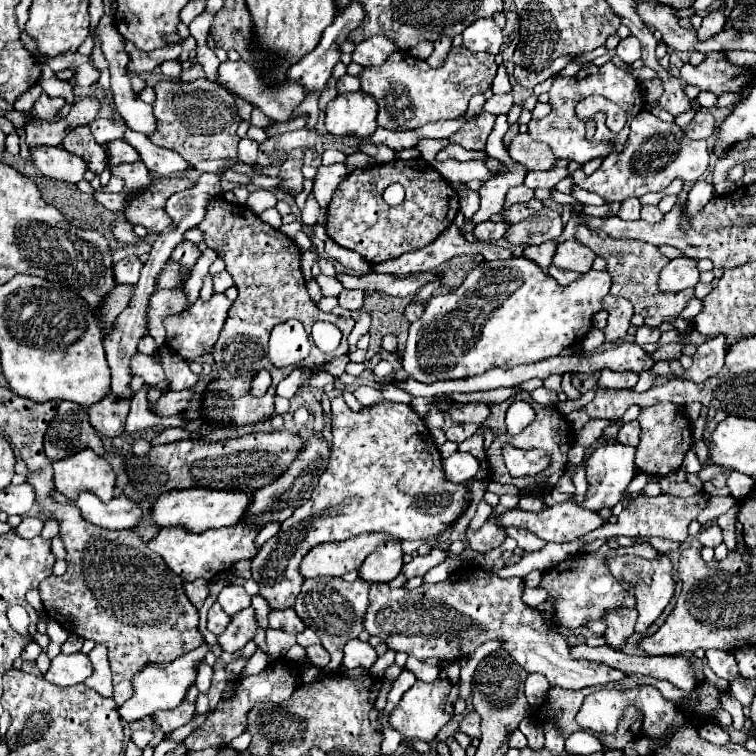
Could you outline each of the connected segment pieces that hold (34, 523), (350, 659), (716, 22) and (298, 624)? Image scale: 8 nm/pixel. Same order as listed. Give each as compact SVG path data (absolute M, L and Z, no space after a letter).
M25 516L25 518L21 520L21 524L19 524L17 528L13 528L13 534L19 534L21 538L33 538L33 536L39 536L41 528L43 528L43 520Z
M351 640L345 644L345 668L371 670L375 662L377 662L377 652L369 642Z
M723 2L717 10L709 12L707 16L703 16L703 24L701 24L701 28L697 30L697 34L699 34L701 40L707 40L707 38L711 38L713 34L721 32L723 24L725 24L725 2Z
M287 608L287 610L271 610L269 612L269 628L281 628L285 632L297 634L305 628L305 624L301 622L301 618L295 614L293 608Z

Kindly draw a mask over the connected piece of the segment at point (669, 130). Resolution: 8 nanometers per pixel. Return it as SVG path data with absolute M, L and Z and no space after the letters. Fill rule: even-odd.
M639 112L631 120L631 134L629 134L629 140L627 140L623 152L609 154L591 176L585 176L581 168L575 170L571 176L573 176L575 184L581 186L583 190L597 192L605 200L613 202L613 200L627 200L631 196L641 196L641 194L647 194L647 192L661 192L675 178L681 178L685 182L697 182L707 172L707 166L709 166L709 154L707 154L705 140L689 140L679 126L665 124L657 116L653 116L651 112Z

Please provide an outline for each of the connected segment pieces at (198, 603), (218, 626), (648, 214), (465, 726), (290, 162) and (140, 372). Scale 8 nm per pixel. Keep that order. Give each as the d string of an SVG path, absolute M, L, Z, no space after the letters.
M199 578L195 582L185 582L185 594L195 608L201 608L207 598L207 580Z
M215 602L215 604L209 608L209 616L207 616L207 630L219 636L219 634L227 628L227 624L229 624L229 622L231 622L231 616L229 616L229 614L225 614L225 612L223 612L223 608Z
M643 206L641 208L641 218L649 224L659 224L663 220L663 212L657 206Z
M471 710L471 712L463 714L463 718L461 718L461 722L459 722L459 728L457 728L457 730L459 730L459 732L463 732L463 734L467 734L467 736L471 736L471 738L479 738L479 736L481 736L479 722L481 722L479 714L477 714L475 710Z
M293 150L293 154L289 154L287 162L283 162L279 178L281 178L281 186L283 190L287 190L291 196L299 196L303 192L303 174L301 174L301 166L303 166L303 150Z
M137 352L135 358L131 358L131 374L141 376L145 382L163 382L163 368L157 356Z

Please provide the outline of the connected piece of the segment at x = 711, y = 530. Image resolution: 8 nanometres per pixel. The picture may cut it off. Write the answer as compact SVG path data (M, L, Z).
M715 523L715 525L704 529L700 533L698 539L703 547L710 547L714 549L723 542L722 530Z

